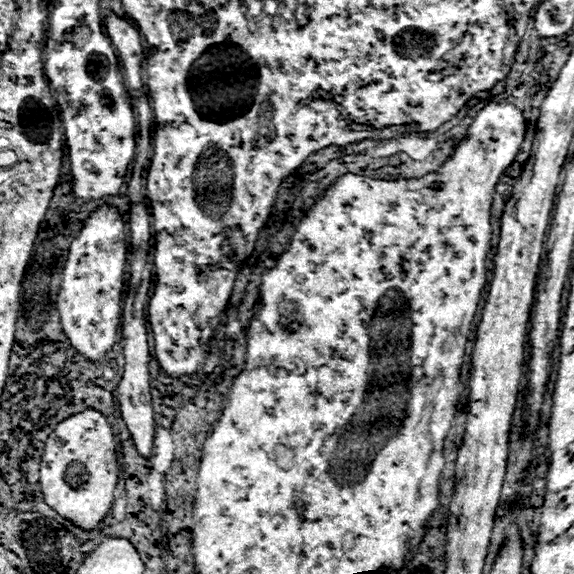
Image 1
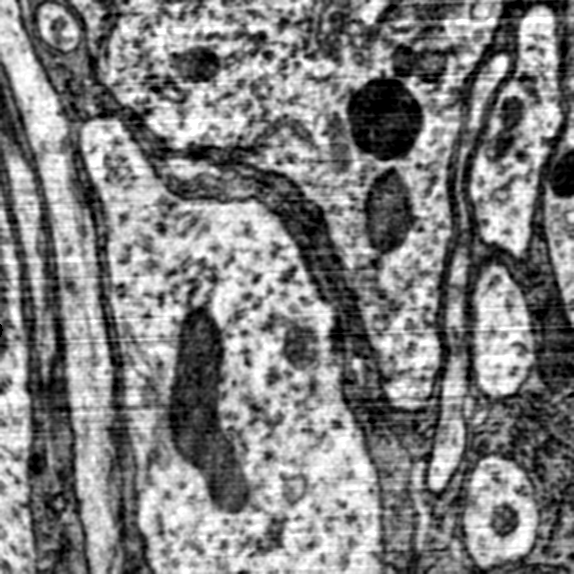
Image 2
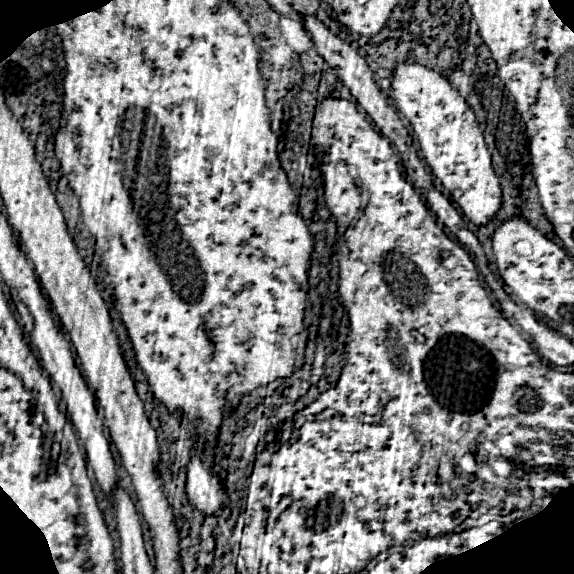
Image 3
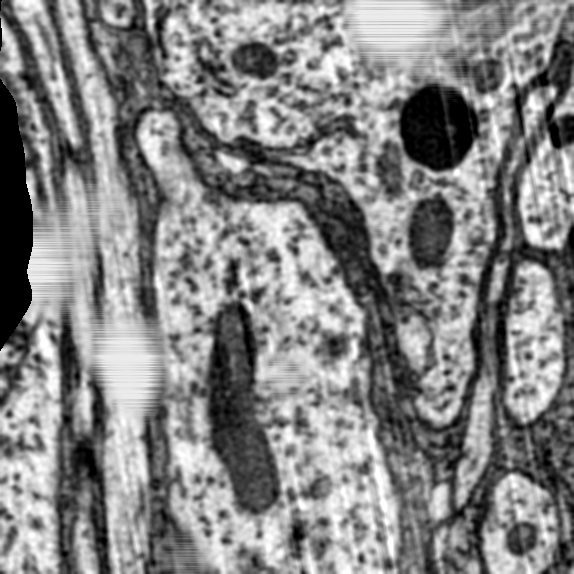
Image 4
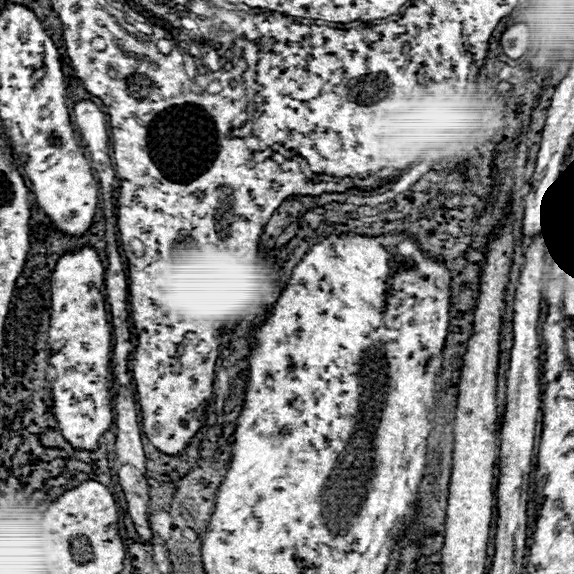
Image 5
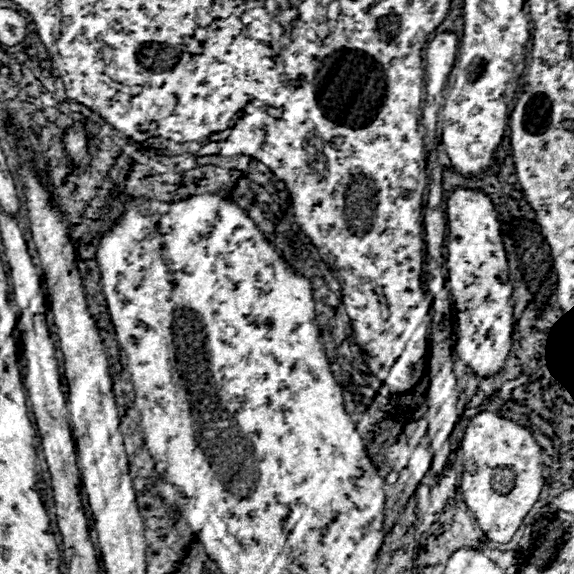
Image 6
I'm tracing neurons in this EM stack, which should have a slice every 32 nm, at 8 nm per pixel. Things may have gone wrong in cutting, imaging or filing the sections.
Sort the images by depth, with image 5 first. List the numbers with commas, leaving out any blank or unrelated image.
5, 6, 3, 4, 1, 2

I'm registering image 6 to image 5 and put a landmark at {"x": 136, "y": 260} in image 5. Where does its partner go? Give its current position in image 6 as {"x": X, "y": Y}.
{"x": 410, "y": 200}

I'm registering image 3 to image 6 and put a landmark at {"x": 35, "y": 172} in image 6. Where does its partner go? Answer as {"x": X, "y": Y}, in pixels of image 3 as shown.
{"x": 157, "y": 494}

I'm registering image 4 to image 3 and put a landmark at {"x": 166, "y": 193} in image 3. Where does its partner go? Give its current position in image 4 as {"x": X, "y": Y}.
{"x": 253, "y": 418}

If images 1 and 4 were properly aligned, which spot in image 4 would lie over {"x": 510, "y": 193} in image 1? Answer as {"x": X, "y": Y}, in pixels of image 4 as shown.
{"x": 137, "y": 193}

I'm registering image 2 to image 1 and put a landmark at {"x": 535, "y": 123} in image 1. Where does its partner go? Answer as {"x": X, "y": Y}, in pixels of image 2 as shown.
{"x": 70, "y": 136}

